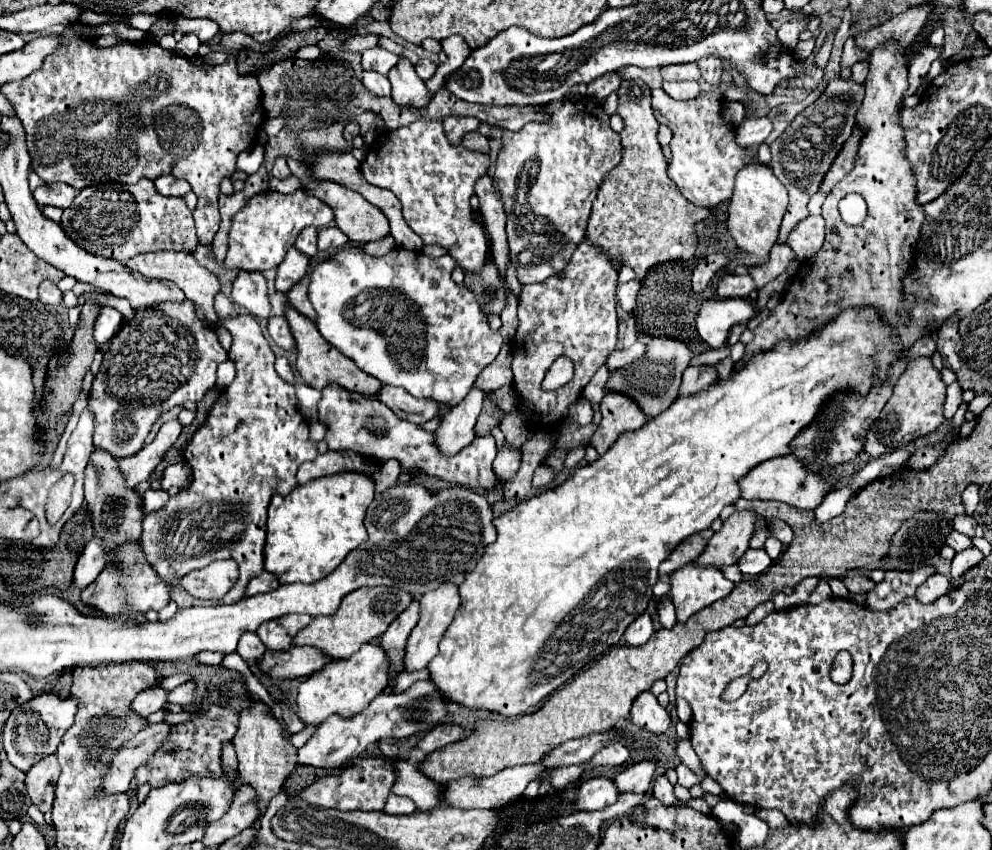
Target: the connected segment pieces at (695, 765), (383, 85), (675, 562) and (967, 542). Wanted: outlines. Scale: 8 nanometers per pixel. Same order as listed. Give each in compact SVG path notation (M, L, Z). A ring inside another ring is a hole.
M679 739L679 741L677 741L677 757L679 757L681 763L685 763L695 775L705 777L705 771L701 769L701 763L699 763L699 759L697 759L697 755L695 755L695 751L693 751L689 739Z
M365 71L363 73L363 85L373 93L373 95L379 95L379 97L389 97L391 95L391 83L385 75L381 73L375 73L375 71Z
M705 529L705 531L697 533L697 535L691 535L689 539L681 541L677 545L677 549L669 555L669 559L661 565L661 573L667 573L669 575L675 569L679 569L679 567L695 561L705 551L705 547L709 543L709 537L713 537L713 533L715 533L713 529Z
M951 531L951 533L945 537L945 543L947 543L949 547L953 547L955 551L961 551L961 549L971 547L971 537L965 537L965 535L957 533L957 531Z

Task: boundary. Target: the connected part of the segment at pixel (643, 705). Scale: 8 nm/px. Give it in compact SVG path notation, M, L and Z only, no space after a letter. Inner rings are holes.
M643 691L631 707L631 719L635 725L639 725L641 729L647 729L655 735L665 733L667 727L671 725L671 717L667 713L665 707L659 705L657 697L651 691Z

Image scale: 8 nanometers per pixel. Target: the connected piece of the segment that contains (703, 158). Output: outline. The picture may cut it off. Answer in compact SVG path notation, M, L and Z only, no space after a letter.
M653 89L653 111L659 123L667 125L673 129L673 141L671 141L671 153L673 157L669 159L669 177L677 183L679 191L695 205L699 207L715 207L721 201L731 199L733 195L733 177L735 173L745 167L745 163L755 161L753 155L749 155L745 149L737 147L735 143L735 127L729 127L729 123L721 121L719 111L721 111L721 95L715 91L699 93L695 99L689 101L675 101L671 99L663 89Z

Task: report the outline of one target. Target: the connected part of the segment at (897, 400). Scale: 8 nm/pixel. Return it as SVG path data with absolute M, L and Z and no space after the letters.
M919 357L913 359L907 367L907 371L897 381L891 399L883 407L879 419L873 423L867 439L865 439L865 453L871 457L881 457L885 453L891 453L893 449L903 445L905 441L923 437L931 431L935 431L943 421L943 403L945 403L945 389L947 385L941 379L941 373L933 367L931 357Z

